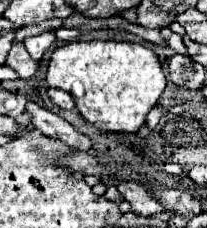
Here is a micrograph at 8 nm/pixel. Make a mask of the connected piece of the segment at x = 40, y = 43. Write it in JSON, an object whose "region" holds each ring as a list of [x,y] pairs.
{"region":[[[49,31],[49,33],[41,33],[41,35],[35,35],[35,37],[27,37],[23,41],[25,49],[29,51],[29,55],[33,57],[33,61],[41,61],[43,53],[55,43],[55,33]]]}

